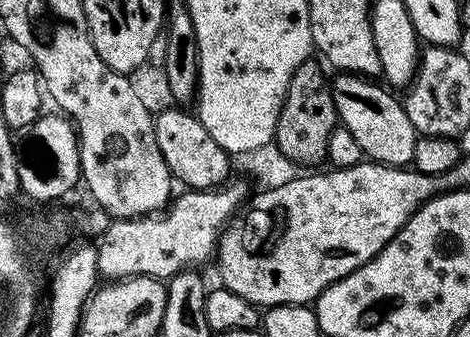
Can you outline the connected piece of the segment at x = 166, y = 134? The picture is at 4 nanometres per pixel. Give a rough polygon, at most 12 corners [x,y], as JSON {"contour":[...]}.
{"contour":[[193,112],[154,119],[156,143],[175,182],[217,189],[232,157]]}

